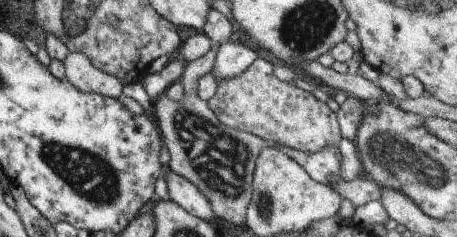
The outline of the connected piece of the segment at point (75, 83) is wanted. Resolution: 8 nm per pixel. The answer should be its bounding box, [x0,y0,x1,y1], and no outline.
[62,52,122,100]

